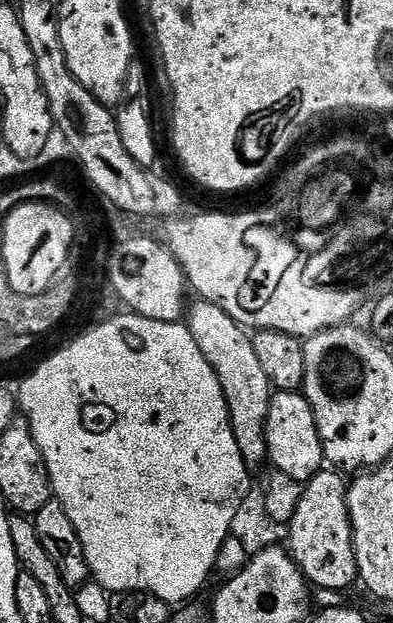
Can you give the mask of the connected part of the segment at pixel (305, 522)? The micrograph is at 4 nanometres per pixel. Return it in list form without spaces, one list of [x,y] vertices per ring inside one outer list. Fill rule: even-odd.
[[[330,467],[322,468],[311,481],[302,486],[300,503],[296,506],[296,515],[292,515],[290,520],[290,534],[284,540],[284,545],[311,586],[346,589],[353,581],[359,580],[356,551],[352,543],[352,525],[346,503],[347,488],[347,478]]]

